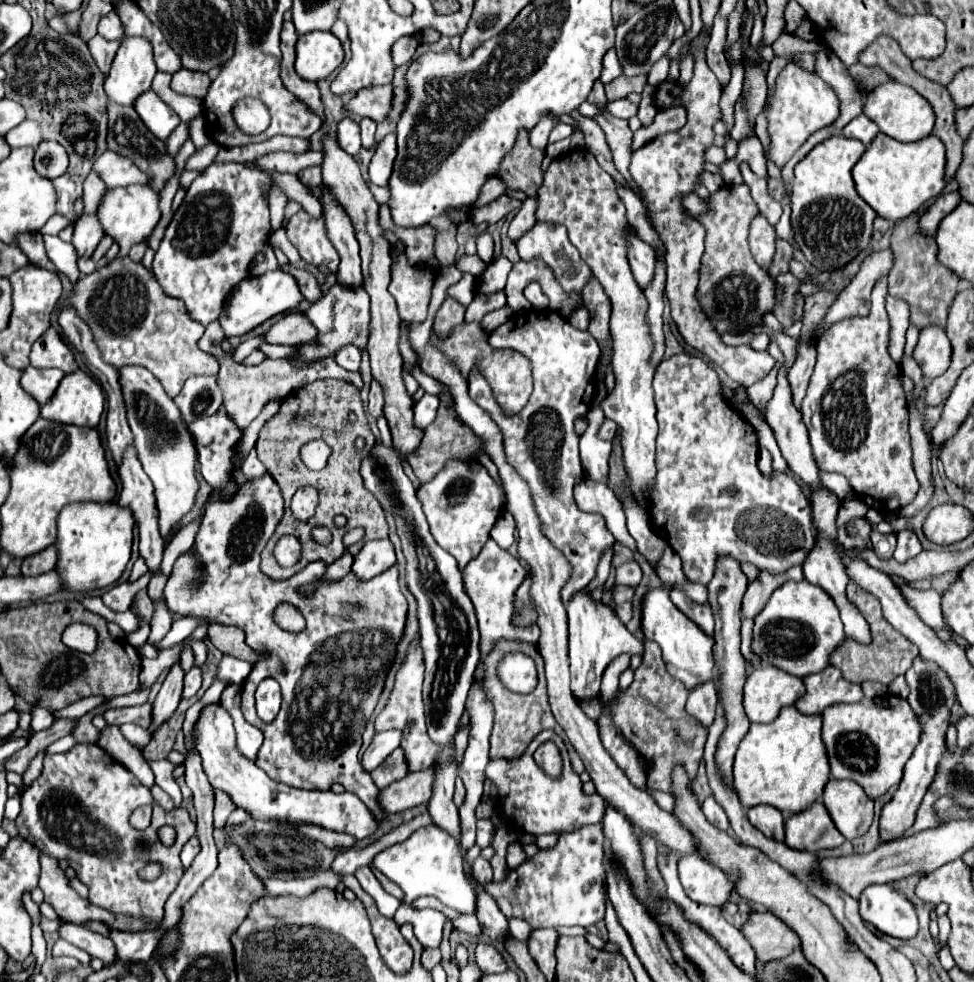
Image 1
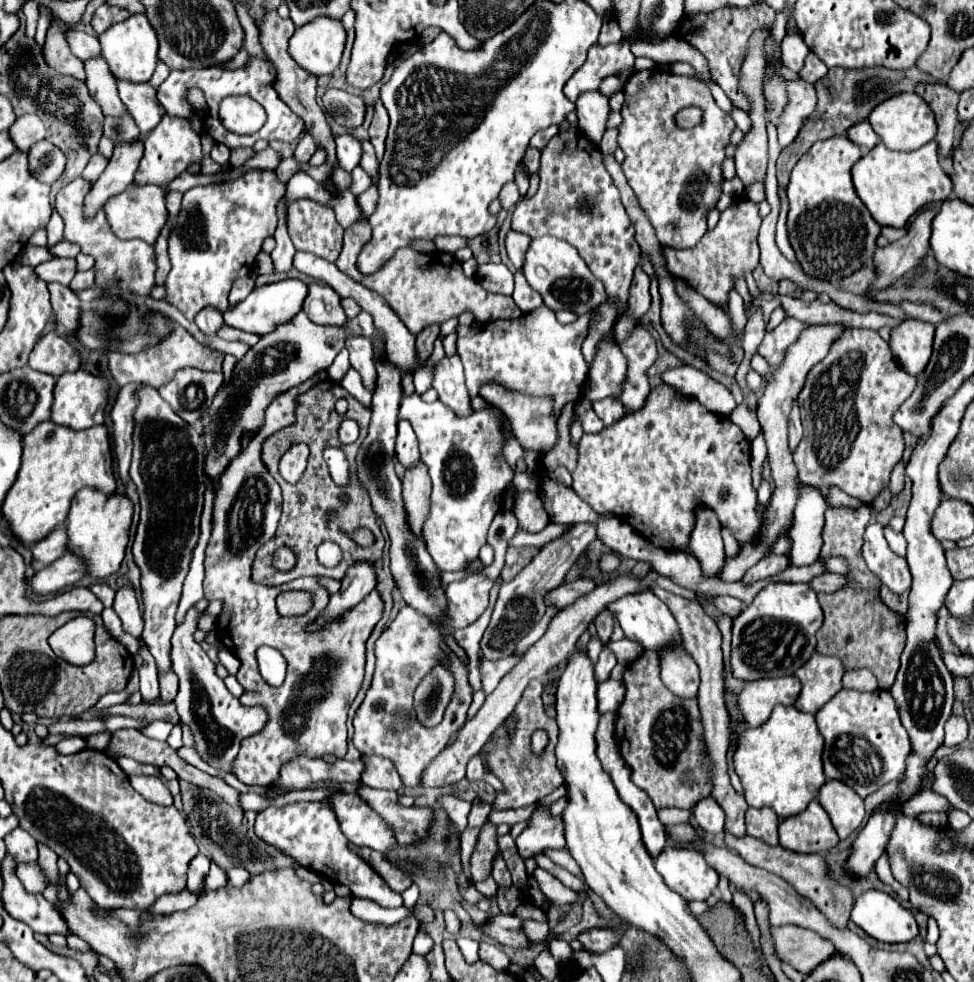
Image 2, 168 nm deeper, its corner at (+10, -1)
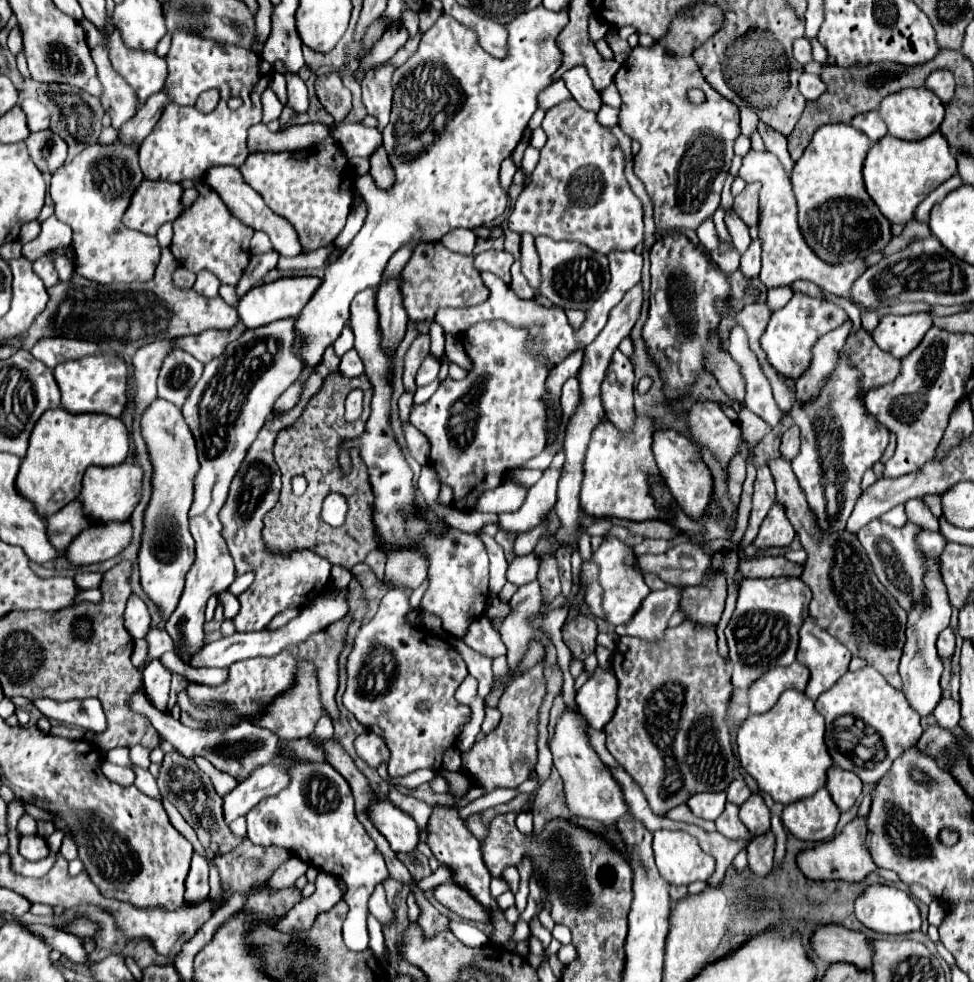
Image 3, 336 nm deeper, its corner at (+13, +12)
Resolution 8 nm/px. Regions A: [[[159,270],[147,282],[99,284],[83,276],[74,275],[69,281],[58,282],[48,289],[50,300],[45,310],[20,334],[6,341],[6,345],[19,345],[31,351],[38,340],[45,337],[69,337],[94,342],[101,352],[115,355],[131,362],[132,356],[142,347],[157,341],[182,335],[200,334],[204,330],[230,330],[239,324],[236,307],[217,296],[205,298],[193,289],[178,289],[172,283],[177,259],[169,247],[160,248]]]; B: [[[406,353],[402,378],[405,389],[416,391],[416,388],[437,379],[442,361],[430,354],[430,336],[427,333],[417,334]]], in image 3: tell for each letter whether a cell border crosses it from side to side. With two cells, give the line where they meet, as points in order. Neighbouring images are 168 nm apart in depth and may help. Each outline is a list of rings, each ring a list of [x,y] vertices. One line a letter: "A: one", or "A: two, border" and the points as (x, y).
A: one
B: two, border (429, 352), (420, 363), (414, 377), (417, 387)

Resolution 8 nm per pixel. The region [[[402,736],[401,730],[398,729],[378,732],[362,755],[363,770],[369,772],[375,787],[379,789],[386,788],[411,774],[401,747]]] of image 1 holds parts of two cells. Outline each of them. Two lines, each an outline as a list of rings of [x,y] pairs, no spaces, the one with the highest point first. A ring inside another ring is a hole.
[[[398,729],[378,732],[373,737],[371,744],[362,755],[361,763],[363,770],[372,772],[377,766],[381,766],[387,755],[391,754],[395,748],[401,747],[402,732]]]
[[[402,747],[395,748],[391,754],[387,755],[381,766],[369,773],[370,777],[379,789],[402,780],[407,774],[411,774],[410,767],[407,767],[406,755]]]

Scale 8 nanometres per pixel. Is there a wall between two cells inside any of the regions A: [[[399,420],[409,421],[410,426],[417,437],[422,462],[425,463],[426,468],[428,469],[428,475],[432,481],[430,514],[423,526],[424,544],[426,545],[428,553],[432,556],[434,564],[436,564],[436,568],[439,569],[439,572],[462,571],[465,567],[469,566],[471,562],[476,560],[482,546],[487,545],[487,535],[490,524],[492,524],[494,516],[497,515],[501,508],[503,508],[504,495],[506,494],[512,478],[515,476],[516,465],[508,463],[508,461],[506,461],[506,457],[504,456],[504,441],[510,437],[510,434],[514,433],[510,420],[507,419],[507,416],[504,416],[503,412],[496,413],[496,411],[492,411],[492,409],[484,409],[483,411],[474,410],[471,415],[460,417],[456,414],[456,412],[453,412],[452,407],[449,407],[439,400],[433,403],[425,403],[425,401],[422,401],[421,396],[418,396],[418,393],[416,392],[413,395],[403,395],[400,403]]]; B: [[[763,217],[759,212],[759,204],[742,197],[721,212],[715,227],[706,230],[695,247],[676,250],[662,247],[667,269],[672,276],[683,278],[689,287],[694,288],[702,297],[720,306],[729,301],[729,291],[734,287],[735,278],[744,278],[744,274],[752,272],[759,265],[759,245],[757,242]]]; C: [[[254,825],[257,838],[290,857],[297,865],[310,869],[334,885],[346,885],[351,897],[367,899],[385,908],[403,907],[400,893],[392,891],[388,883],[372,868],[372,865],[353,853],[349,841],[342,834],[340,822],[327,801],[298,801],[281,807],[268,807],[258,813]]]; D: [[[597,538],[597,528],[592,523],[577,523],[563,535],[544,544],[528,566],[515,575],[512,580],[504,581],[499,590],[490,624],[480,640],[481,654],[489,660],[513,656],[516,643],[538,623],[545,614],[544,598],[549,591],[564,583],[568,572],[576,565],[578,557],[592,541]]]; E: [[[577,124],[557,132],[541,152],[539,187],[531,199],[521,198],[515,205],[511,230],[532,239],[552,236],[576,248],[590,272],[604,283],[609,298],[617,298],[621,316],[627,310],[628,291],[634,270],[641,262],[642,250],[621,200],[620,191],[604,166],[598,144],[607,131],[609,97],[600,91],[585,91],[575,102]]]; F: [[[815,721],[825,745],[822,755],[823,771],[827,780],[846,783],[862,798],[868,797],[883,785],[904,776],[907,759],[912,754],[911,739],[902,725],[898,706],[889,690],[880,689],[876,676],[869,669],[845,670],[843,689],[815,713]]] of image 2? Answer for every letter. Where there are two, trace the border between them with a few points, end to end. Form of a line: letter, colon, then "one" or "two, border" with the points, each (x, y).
A: one
B: one
C: one
D: one
E: two, border (577, 124), (577, 128), (587, 138), (597, 144)
F: two, border (843, 688), (850, 687), (860, 690), (879, 688)

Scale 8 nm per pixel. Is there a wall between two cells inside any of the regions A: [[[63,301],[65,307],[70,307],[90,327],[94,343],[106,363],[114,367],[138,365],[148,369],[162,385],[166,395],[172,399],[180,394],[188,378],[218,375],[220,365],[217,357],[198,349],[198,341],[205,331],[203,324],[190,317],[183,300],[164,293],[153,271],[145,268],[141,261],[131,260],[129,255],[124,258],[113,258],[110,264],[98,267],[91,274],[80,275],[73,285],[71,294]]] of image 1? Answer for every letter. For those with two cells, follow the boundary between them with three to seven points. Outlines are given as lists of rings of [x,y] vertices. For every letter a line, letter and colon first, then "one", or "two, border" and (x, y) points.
A: one

